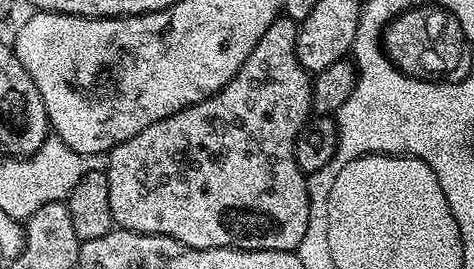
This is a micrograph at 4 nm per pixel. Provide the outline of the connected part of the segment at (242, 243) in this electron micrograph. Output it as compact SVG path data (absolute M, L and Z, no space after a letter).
M281 16L274 20L274 24L270 24L270 28L266 28L262 40L258 40L258 44L254 44L254 52L250 52L250 56L246 56L246 64L242 64L242 68L238 68L238 72L220 89L216 94L211 94L206 100L202 100L193 106L187 106L185 110L180 110L176 114L172 114L166 120L158 120L158 124L150 124L150 128L142 128L142 132L138 132L138 136L130 136L130 140L126 140L122 144L118 144L114 149L107 151L106 154L106 173L108 183L110 184L110 212L112 213L112 221L121 230L133 230L139 234L161 234L162 236L170 236L173 243L179 244L181 247L190 250L209 250L210 248L230 248L231 250L286 250L295 251L299 247L302 236L306 236L306 228L308 221L312 215L312 204L308 196L308 178L303 170L300 169L298 160L296 159L296 141L298 136L303 134L305 126L310 121L312 114L312 78L307 70L302 68L302 64L296 55L296 31L298 24L293 18Z

